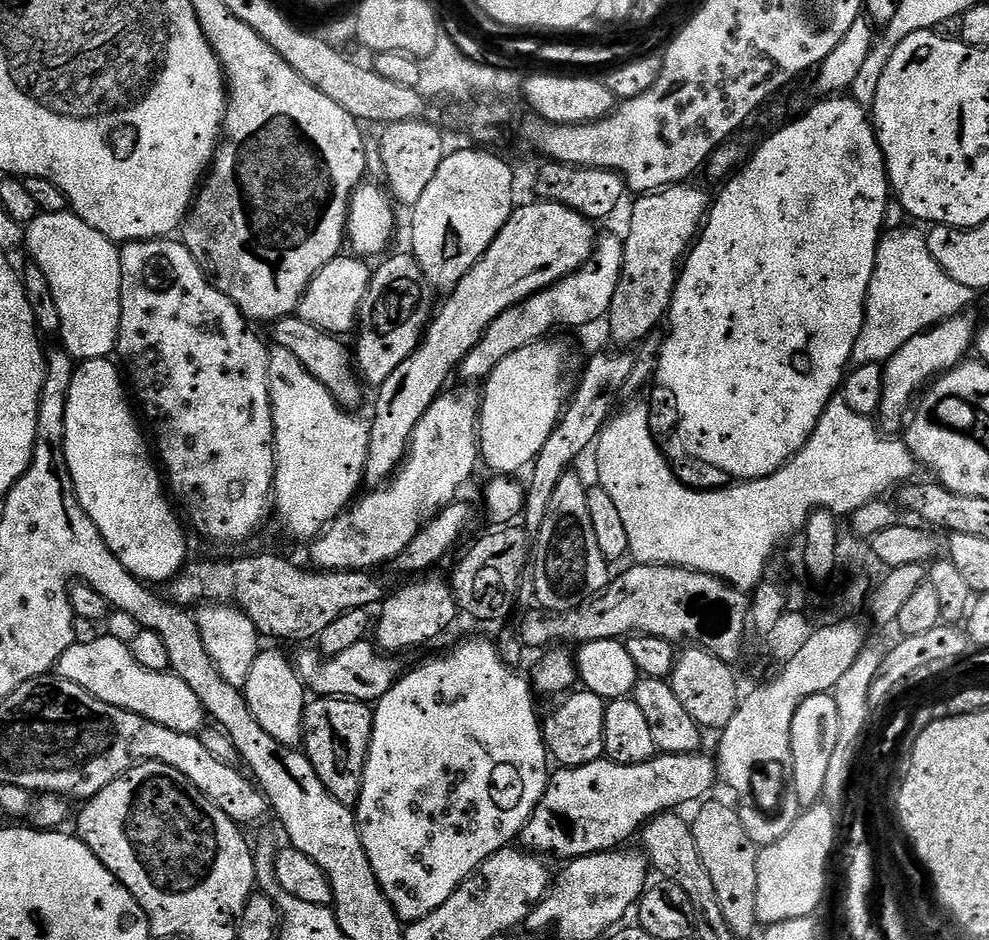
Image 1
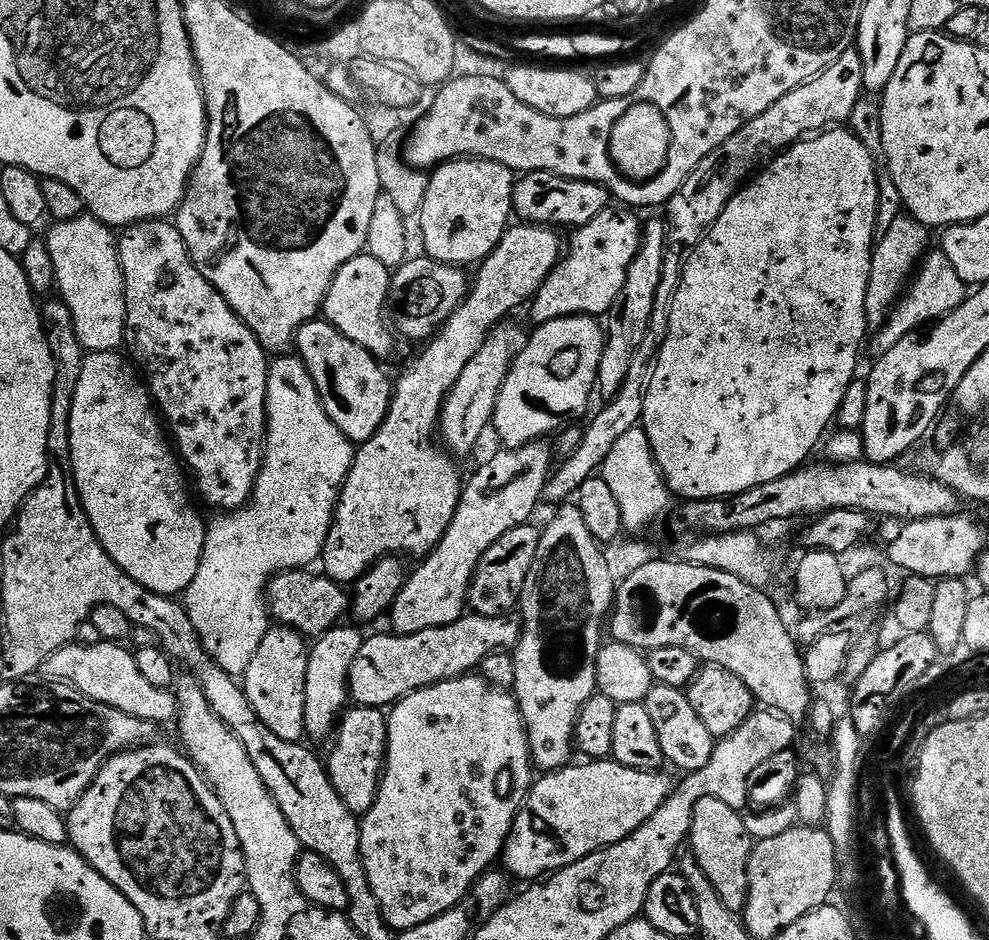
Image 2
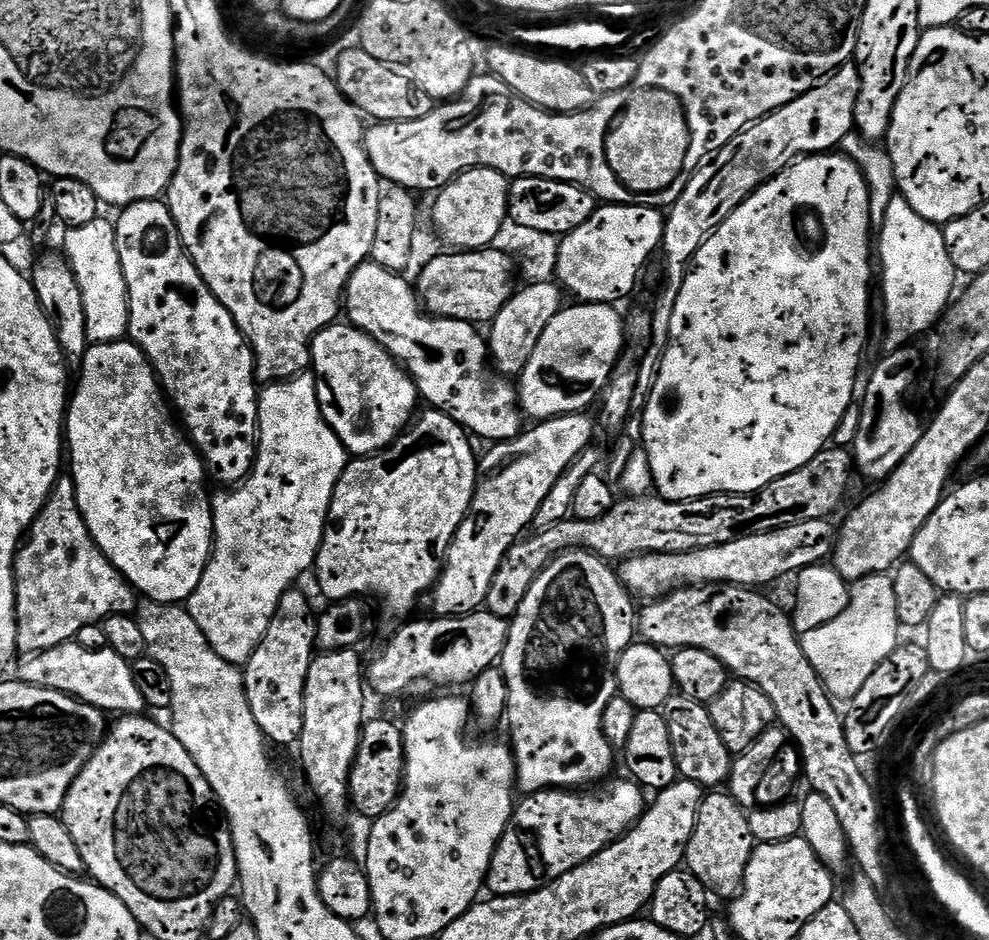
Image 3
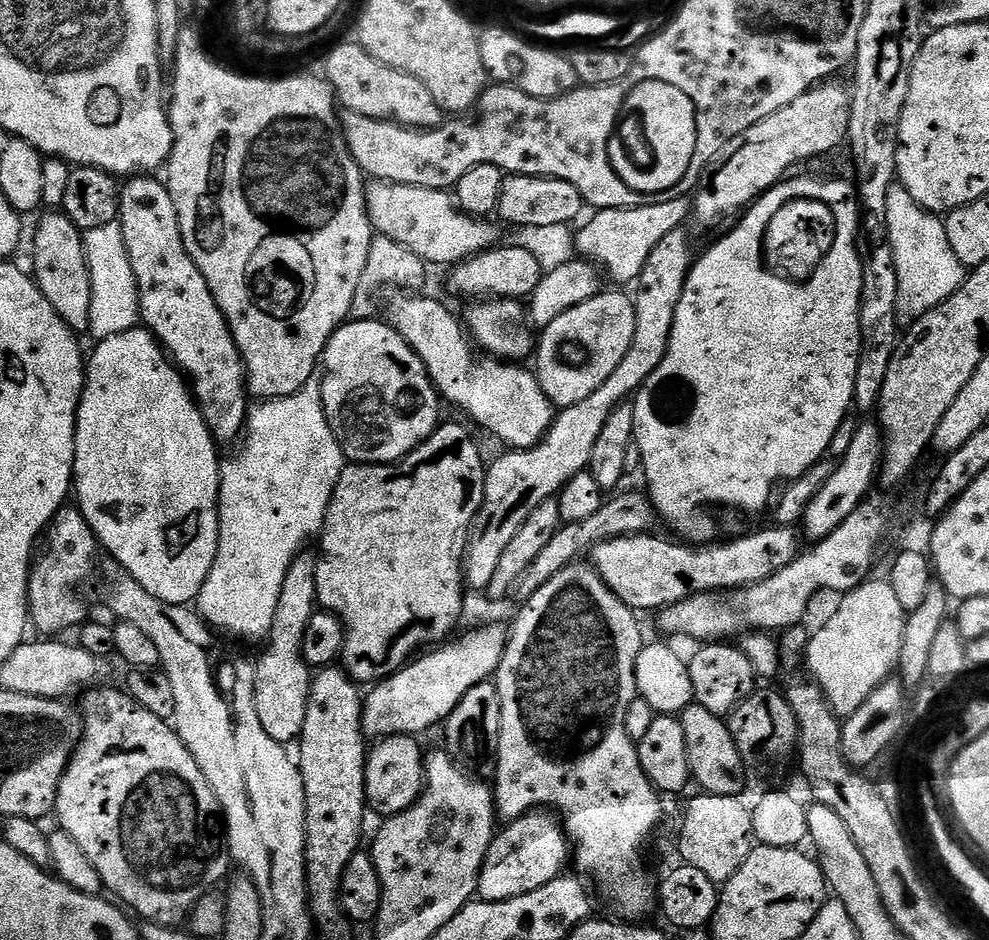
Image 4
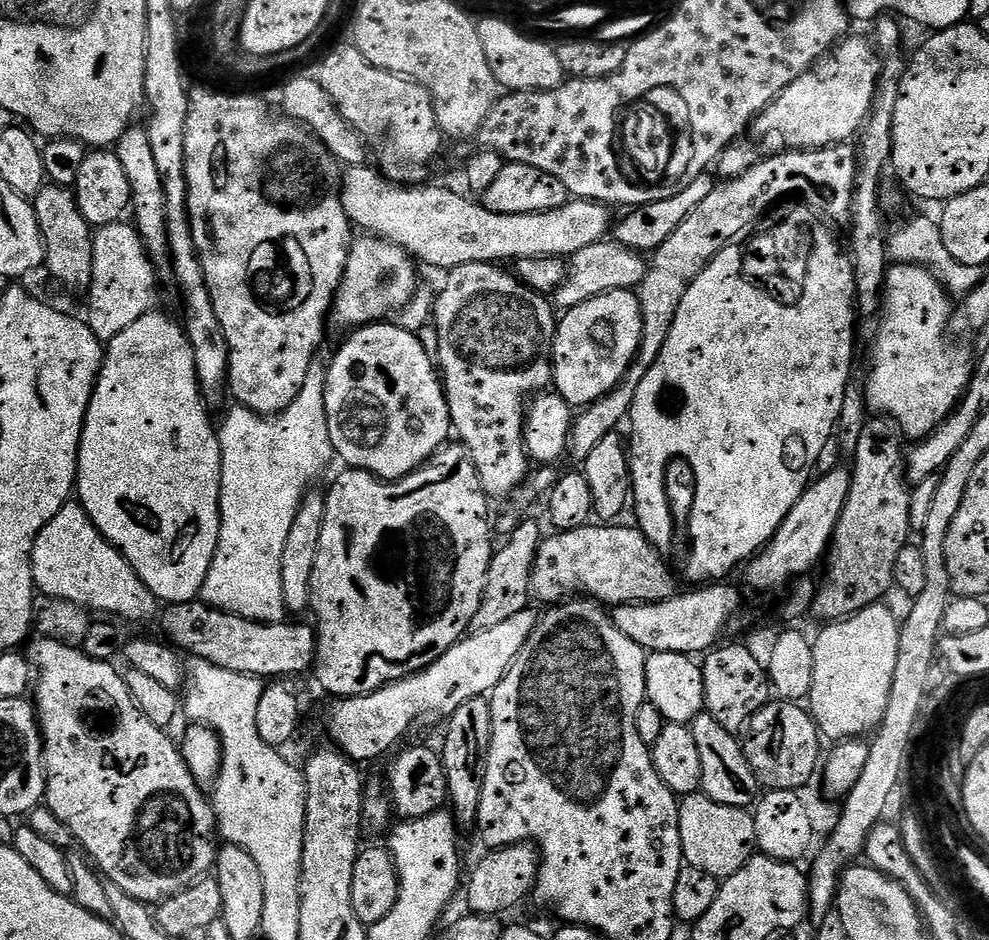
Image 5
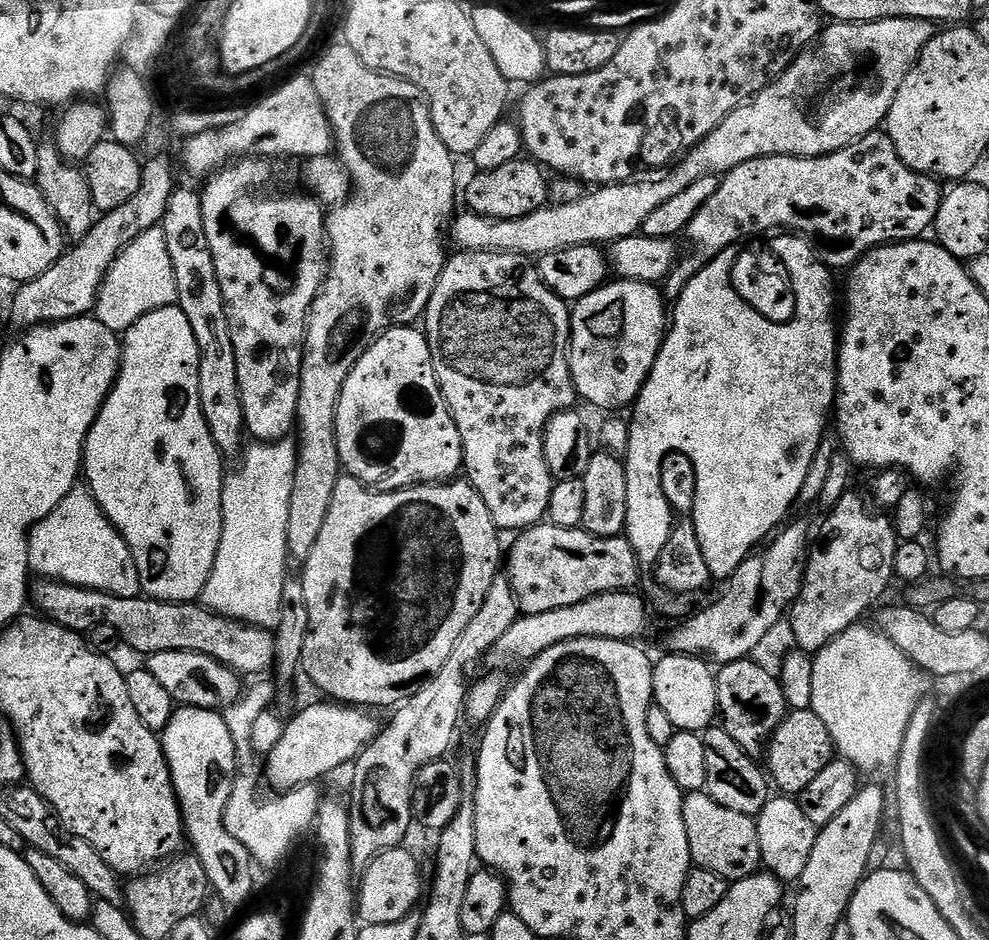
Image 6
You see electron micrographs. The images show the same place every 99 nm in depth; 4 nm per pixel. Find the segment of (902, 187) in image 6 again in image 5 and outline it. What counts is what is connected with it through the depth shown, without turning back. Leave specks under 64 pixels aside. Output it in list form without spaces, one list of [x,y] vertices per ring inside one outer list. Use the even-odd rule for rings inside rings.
[[[851,143],[834,144],[830,148],[785,150],[767,156],[766,160],[759,159],[741,176],[717,183],[716,188],[710,190],[710,195],[686,217],[686,222],[682,222],[682,226],[678,226],[678,230],[674,230],[674,234],[670,234],[670,238],[651,253],[648,273],[638,289],[643,324],[640,348],[623,380],[602,399],[587,405],[581,416],[579,413],[573,419],[570,452],[573,457],[577,456],[577,461],[582,462],[590,450],[606,438],[606,434],[617,431],[621,427],[619,424],[629,419],[634,394],[650,366],[654,366],[658,354],[662,354],[662,346],[666,346],[666,338],[670,338],[670,326],[674,326],[674,314],[678,314],[678,306],[682,306],[682,298],[686,298],[686,290],[694,278],[706,270],[709,262],[723,248],[739,241],[757,221],[767,217],[773,211],[775,200],[783,196],[801,196],[808,200],[804,202],[809,209],[823,214],[829,221],[847,221],[851,217],[858,167],[858,152]]]

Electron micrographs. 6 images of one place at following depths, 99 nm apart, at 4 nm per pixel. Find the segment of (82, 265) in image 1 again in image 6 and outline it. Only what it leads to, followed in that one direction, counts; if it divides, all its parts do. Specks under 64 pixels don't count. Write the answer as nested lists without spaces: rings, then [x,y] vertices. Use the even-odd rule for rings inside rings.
[[[160,226],[146,230],[130,246],[118,254],[96,295],[94,315],[102,326],[117,334],[128,331],[138,318],[159,308],[177,303],[178,286],[175,284],[173,263],[166,246],[166,236]]]

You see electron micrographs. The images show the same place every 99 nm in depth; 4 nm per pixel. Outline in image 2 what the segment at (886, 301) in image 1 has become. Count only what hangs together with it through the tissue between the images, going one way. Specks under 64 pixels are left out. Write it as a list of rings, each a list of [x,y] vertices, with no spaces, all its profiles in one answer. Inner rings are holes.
[[[943,250],[929,251],[920,261],[906,291],[889,312],[888,319],[879,325],[877,332],[880,333],[876,336],[875,351],[877,353],[890,351],[894,346],[898,346],[898,342],[902,342],[902,338],[906,338],[906,334],[919,332],[925,326],[941,320],[958,306],[962,306],[964,299],[966,299],[966,285],[962,282],[962,278],[958,278],[958,270],[950,266],[950,258],[946,258]]]

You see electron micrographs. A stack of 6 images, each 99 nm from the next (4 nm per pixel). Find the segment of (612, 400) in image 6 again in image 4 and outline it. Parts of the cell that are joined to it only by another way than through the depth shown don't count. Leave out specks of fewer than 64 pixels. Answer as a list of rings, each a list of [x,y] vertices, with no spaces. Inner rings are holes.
[[[608,290],[601,291],[600,295],[582,302],[582,306],[574,310],[566,310],[562,318],[554,318],[550,326],[542,329],[538,336],[538,347],[534,352],[534,361],[536,360],[534,371],[536,380],[544,393],[552,399],[553,405],[569,408],[582,402],[582,398],[590,398],[590,394],[594,394],[594,390],[598,390],[602,382],[606,382],[606,378],[614,374],[618,362],[626,358],[626,350],[630,350],[630,338],[634,338],[635,329],[635,303],[629,297],[627,300],[620,292],[608,292]]]

